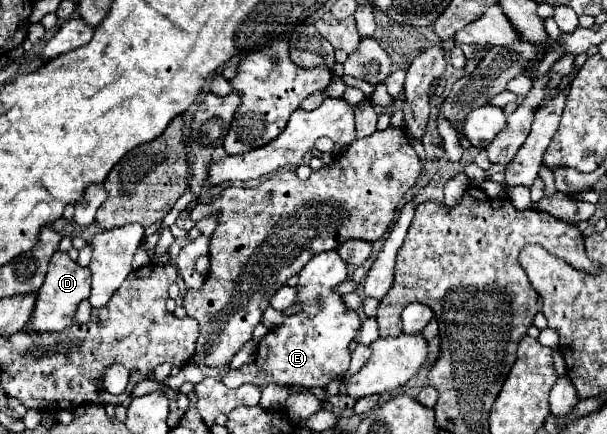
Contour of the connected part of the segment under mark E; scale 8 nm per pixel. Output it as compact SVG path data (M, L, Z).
M325 251L311 257L311 261L301 269L297 283L297 303L301 305L301 311L287 317L281 327L263 337L253 365L227 371L221 377L221 383L233 389L245 383L253 383L261 389L271 383L327 387L335 377L347 373L351 361L349 343L361 327L357 313L345 307L341 293L335 293L335 287L343 283L347 275L347 263L337 255L337 251Z

